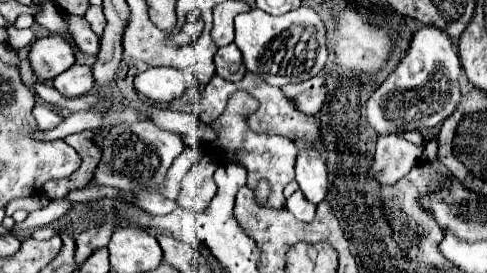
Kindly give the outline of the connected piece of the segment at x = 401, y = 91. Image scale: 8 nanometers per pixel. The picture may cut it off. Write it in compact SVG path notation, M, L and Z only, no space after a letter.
M421 25L413 33L405 57L367 101L367 123L377 135L403 135L407 131L431 129L457 109L461 101L461 63L455 49L455 41L439 27Z

